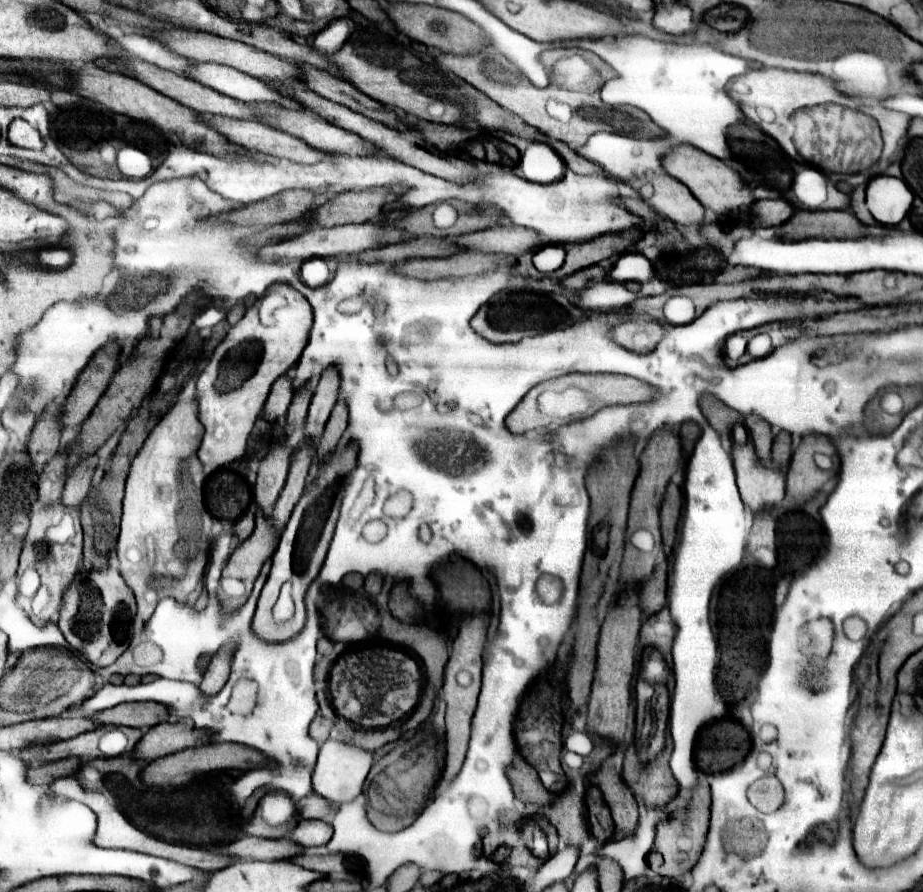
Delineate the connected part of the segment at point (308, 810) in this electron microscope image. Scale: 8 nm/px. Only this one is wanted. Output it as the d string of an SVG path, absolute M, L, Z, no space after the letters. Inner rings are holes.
M309 794L309 796L305 796L305 800L299 802L301 818L327 818L335 810L337 810L335 804L331 804L329 800L325 800L317 794Z

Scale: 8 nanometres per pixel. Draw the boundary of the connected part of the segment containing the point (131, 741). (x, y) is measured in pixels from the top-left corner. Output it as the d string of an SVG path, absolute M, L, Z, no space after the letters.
M121 726L119 730L121 730L121 732L127 736L127 748L125 748L125 752L127 752L127 754L131 754L131 752L135 750L137 742L141 740L143 730L137 730L137 728L125 728L125 726Z

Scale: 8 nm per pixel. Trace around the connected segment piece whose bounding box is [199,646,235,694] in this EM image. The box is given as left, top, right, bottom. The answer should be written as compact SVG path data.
M227 646L227 648L221 648L213 656L213 660L211 660L211 664L209 664L209 668L207 668L201 684L199 684L201 692L205 692L205 694L217 694L217 690L221 690L225 686L225 680L229 678L229 672L231 672L233 652L235 652L235 648Z

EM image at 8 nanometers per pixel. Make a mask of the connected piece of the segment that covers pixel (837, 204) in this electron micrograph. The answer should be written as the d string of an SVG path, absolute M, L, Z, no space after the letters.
M827 182L827 198L819 206L819 210L851 210L849 194L839 192L831 182Z

